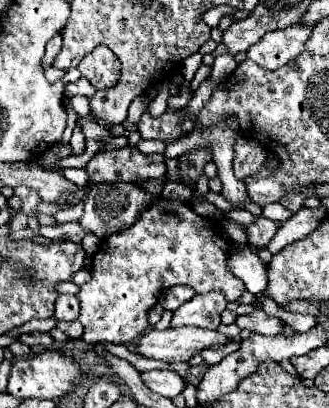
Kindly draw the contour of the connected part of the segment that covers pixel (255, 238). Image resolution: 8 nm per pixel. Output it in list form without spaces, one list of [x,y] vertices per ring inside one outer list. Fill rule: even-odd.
[[[259,218],[255,223],[247,226],[248,243],[256,249],[265,247],[280,225],[281,223],[278,221]]]

